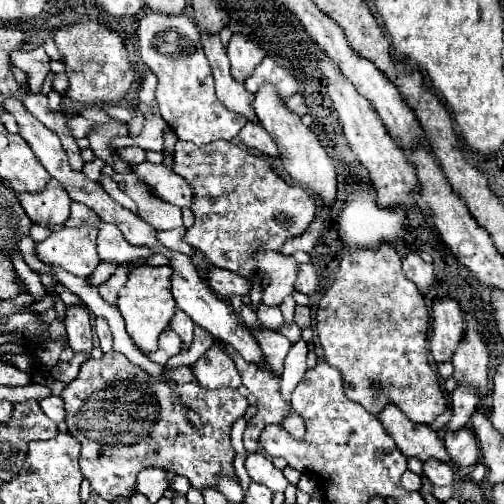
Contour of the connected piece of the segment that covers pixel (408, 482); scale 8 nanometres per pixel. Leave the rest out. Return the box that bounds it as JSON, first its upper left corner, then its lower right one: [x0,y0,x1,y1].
[402,472,422,490]

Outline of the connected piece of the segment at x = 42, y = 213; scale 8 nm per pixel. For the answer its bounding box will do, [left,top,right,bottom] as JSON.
[18,178,72,226]

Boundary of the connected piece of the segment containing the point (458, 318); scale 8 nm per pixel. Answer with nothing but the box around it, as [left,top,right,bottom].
[430,298,464,362]

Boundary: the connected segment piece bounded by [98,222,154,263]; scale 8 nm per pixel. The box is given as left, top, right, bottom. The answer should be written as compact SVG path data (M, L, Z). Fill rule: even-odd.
M98 224L98 255L102 262L135 262L145 260L153 254L154 252L146 246L130 246L124 240L122 232L114 228L114 224Z

